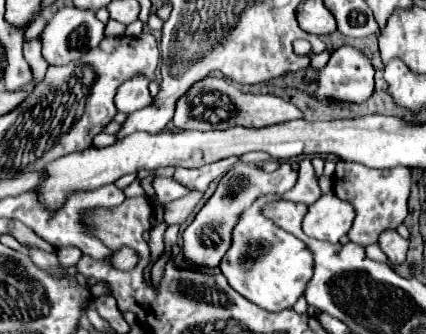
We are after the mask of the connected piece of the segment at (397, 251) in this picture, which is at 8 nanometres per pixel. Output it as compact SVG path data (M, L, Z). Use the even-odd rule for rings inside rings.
M388 229L380 235L380 247L388 255L390 263L404 263L408 251L408 239L400 237L396 231Z

